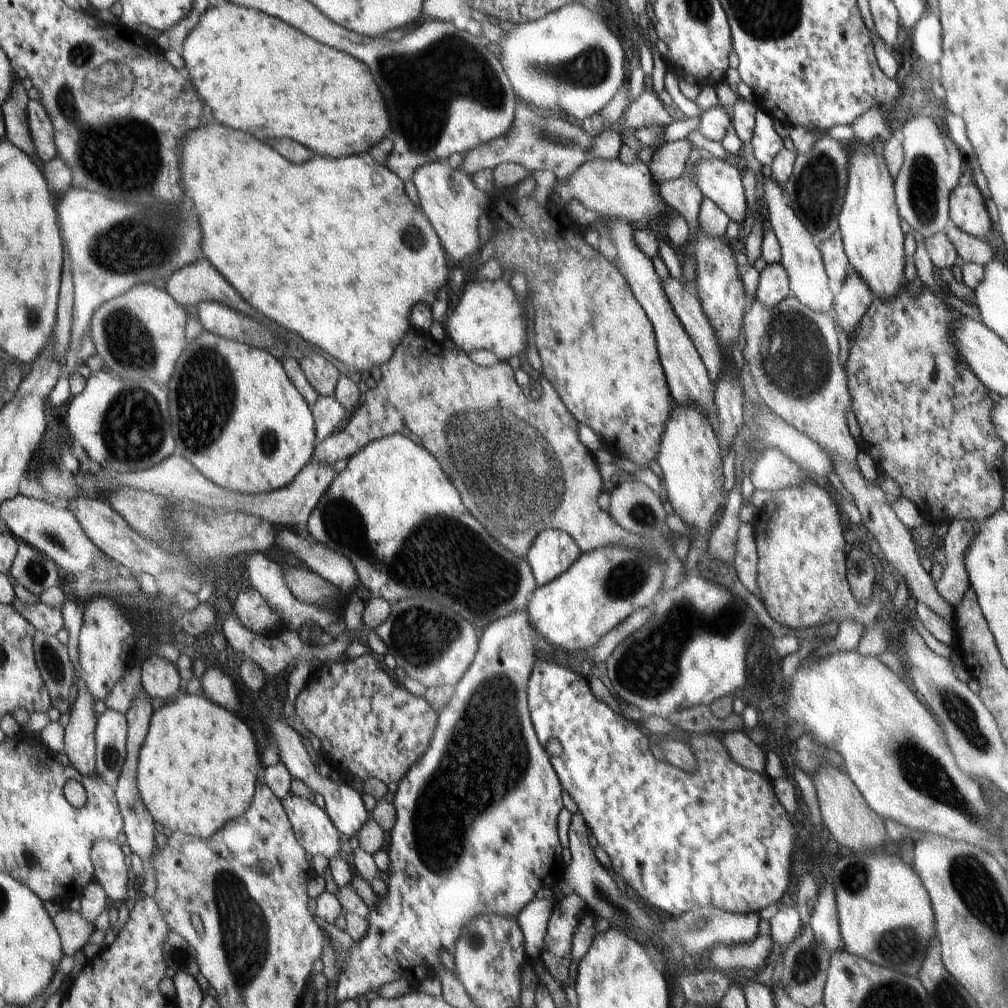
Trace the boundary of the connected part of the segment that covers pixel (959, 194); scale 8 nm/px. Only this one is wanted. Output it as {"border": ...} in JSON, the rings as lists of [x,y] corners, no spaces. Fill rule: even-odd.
{"border":[[[975,184],[958,186],[949,197],[949,221],[959,230],[983,240],[992,224],[985,199]]]}

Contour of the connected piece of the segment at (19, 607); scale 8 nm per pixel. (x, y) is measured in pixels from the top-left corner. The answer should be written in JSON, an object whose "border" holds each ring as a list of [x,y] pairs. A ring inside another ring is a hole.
{"border":[[[17,597],[11,606],[27,621],[34,626],[36,631],[40,630],[49,635],[56,635],[64,627],[63,615],[60,608],[42,604],[29,604],[21,602]]]}

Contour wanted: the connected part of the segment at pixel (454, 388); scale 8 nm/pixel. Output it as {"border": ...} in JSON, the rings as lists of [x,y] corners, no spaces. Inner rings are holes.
{"border":[[[413,327],[406,332],[400,345],[394,350],[392,358],[380,366],[380,371],[382,371],[382,380],[377,382],[376,388],[368,390],[364,394],[364,404],[360,403],[360,408],[348,420],[346,428],[342,432],[337,431],[335,434],[333,433],[329,438],[322,440],[320,445],[316,445],[312,460],[323,463],[328,467],[333,467],[339,460],[350,459],[370,442],[400,433],[406,427],[412,434],[416,434],[418,438],[422,439],[422,447],[442,466],[446,477],[456,486],[456,490],[458,490],[458,494],[460,494],[462,504],[466,506],[466,510],[488,530],[488,534],[492,536],[495,542],[502,544],[506,550],[512,552],[512,555],[527,559],[532,542],[542,530],[548,528],[556,528],[569,534],[576,541],[581,554],[588,554],[588,552],[594,552],[594,550],[604,548],[605,546],[622,546],[622,548],[630,548],[630,550],[636,550],[636,552],[656,552],[656,556],[660,558],[661,553],[665,555],[670,550],[670,544],[674,546],[672,539],[674,537],[673,531],[669,532],[670,542],[666,542],[661,535],[655,535],[653,538],[650,536],[638,536],[638,534],[632,534],[632,532],[624,530],[624,528],[612,520],[612,516],[608,512],[602,511],[599,508],[597,498],[603,492],[603,480],[600,474],[598,474],[598,470],[596,470],[597,460],[594,457],[594,453],[582,440],[583,432],[578,428],[578,424],[580,424],[579,420],[576,420],[570,410],[564,406],[564,401],[558,396],[556,390],[554,390],[554,385],[546,380],[546,376],[543,376],[543,392],[540,400],[533,400],[530,398],[527,390],[521,388],[515,382],[515,370],[509,366],[508,361],[500,361],[499,364],[490,367],[478,366],[462,350],[457,348],[453,350],[443,348],[442,344],[436,342],[429,333],[420,332]]]}

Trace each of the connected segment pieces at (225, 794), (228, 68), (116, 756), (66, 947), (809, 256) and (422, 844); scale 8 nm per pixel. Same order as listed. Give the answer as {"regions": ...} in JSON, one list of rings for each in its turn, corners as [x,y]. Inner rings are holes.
{"regions":[[[[179,693],[177,697],[152,714],[147,736],[139,751],[137,788],[149,814],[167,833],[179,831],[209,838],[250,807],[255,794],[260,750],[252,730],[236,713],[198,694]]],[[[232,2],[209,6],[184,40],[181,56],[199,98],[210,106],[214,119],[221,125],[252,132],[260,141],[284,136],[314,150],[318,156],[344,158],[367,156],[391,132],[384,98],[366,64],[356,62],[344,52],[322,46],[292,25],[261,10]]],[[[107,706],[106,712],[102,716],[98,716],[95,727],[95,772],[100,776],[108,786],[114,788],[118,778],[120,777],[122,768],[127,758],[127,721],[125,714],[121,714],[111,710]]],[[[66,907],[51,920],[60,936],[62,953],[66,956],[73,956],[78,950],[83,950],[94,930],[94,925],[85,922],[79,912],[68,911]]],[[[765,178],[765,218],[768,226],[778,240],[781,249],[781,266],[789,277],[790,289],[793,296],[804,306],[820,312],[830,314],[833,308],[834,298],[829,288],[829,279],[826,275],[819,248],[814,245],[813,237],[801,224],[801,221],[793,214],[793,211],[784,204],[782,189],[773,184],[771,178]]],[[[524,608],[517,609],[507,616],[494,620],[479,633],[479,648],[475,660],[462,676],[462,679],[455,685],[456,689],[450,702],[439,711],[438,723],[427,752],[424,752],[424,755],[409,769],[404,779],[398,782],[398,791],[395,793],[393,804],[395,807],[395,826],[390,834],[390,848],[388,848],[390,858],[388,893],[384,899],[379,898],[376,909],[370,909],[370,916],[366,918],[369,928],[364,939],[354,941],[354,945],[346,951],[349,960],[336,988],[336,999],[338,998],[338,1001],[347,999],[357,1001],[361,994],[371,997],[372,990],[379,989],[382,984],[404,978],[403,972],[408,968],[411,974],[419,972],[423,975],[432,976],[435,968],[442,964],[441,951],[453,952],[455,941],[460,937],[463,927],[471,919],[484,913],[511,915],[516,918],[524,906],[536,898],[536,891],[545,887],[554,888],[556,884],[561,885],[561,880],[564,878],[566,865],[563,862],[563,849],[558,837],[557,826],[557,819],[563,808],[563,787],[550,763],[548,754],[550,750],[544,749],[537,740],[527,706],[527,683],[536,661],[534,639],[537,636],[537,630],[534,629],[529,620],[527,608]]]]}

